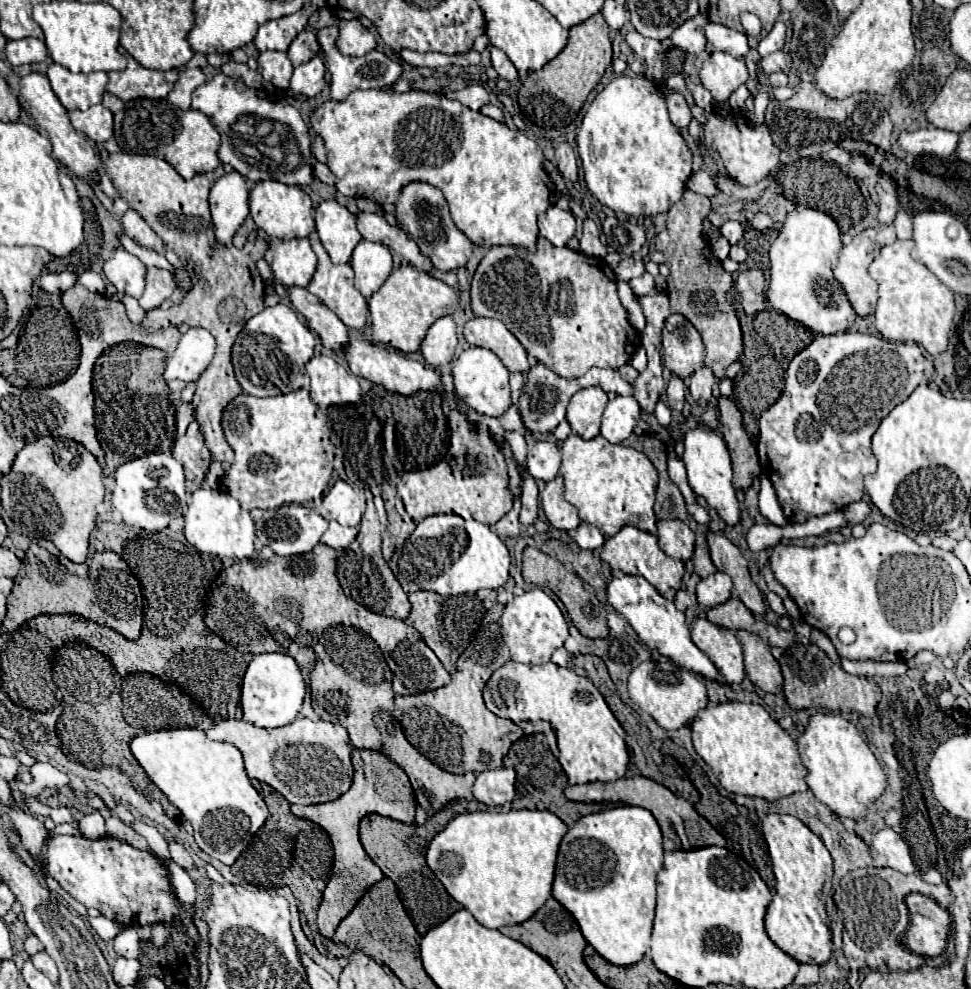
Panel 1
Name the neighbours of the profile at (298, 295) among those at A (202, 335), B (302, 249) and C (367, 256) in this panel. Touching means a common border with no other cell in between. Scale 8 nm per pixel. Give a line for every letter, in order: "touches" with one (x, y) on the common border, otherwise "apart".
A: apart
B: touches (296, 285)
C: apart

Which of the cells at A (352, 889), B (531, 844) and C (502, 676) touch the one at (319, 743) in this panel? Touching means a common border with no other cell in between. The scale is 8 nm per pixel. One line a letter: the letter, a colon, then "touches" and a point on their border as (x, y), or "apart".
A: touches (339, 795)
B: apart
C: apart

